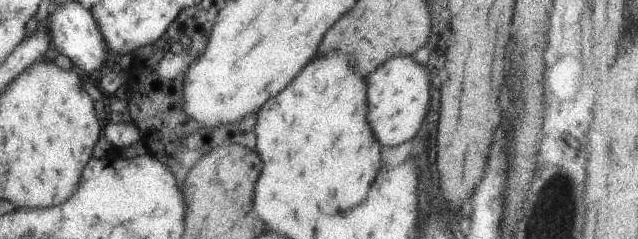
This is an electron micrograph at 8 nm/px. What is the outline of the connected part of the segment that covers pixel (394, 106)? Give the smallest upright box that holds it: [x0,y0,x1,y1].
[366,56,429,146]

